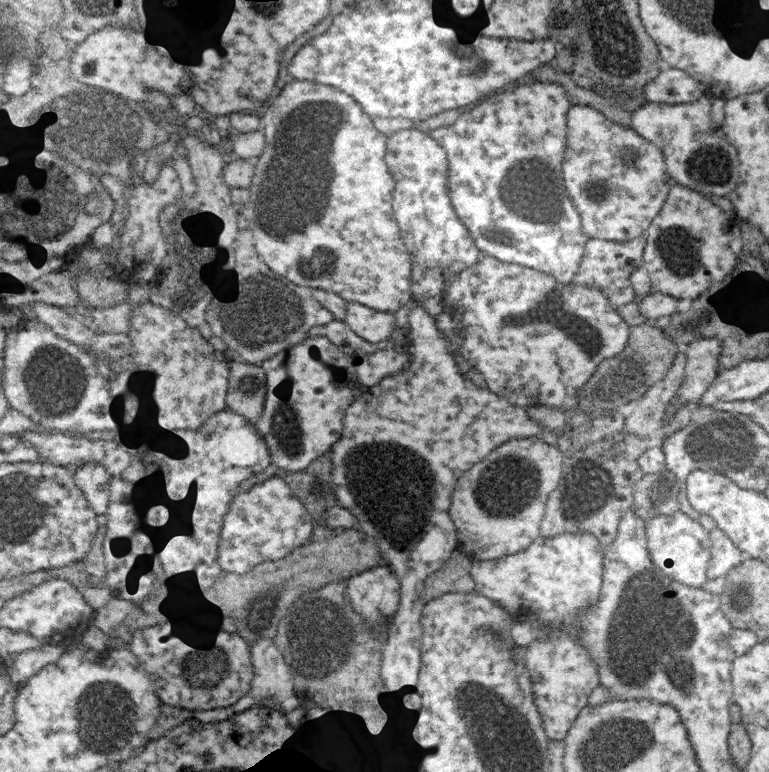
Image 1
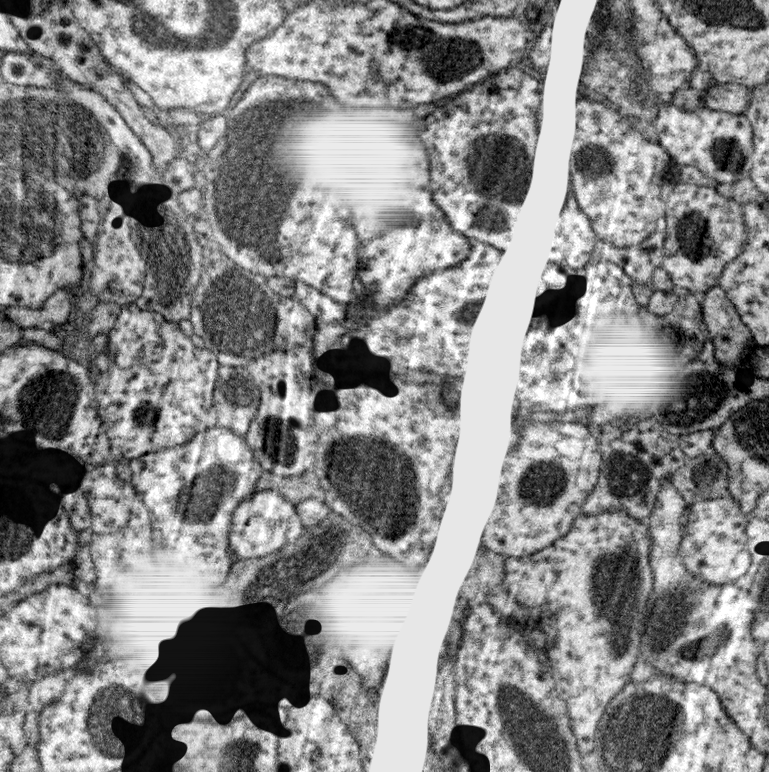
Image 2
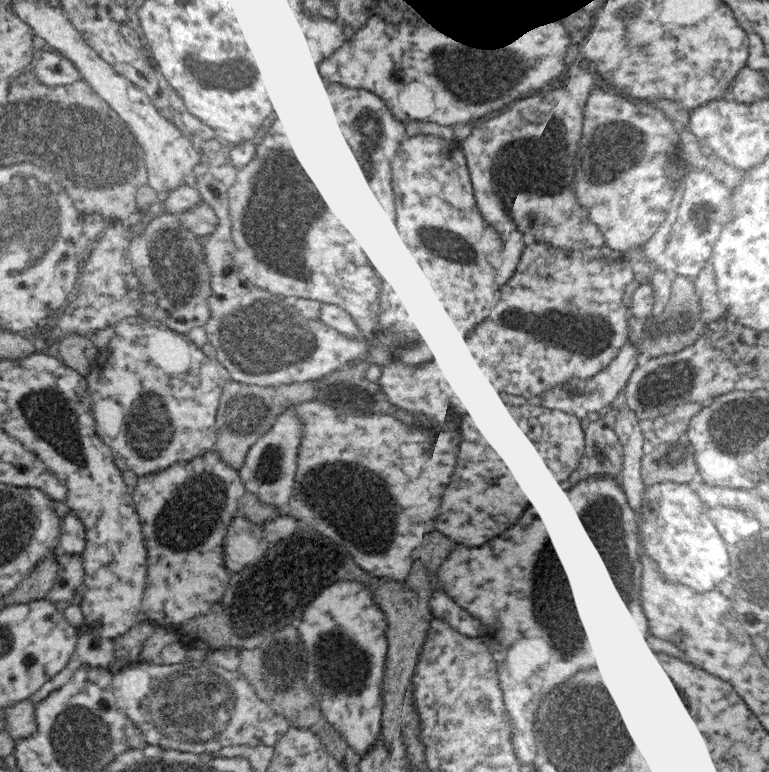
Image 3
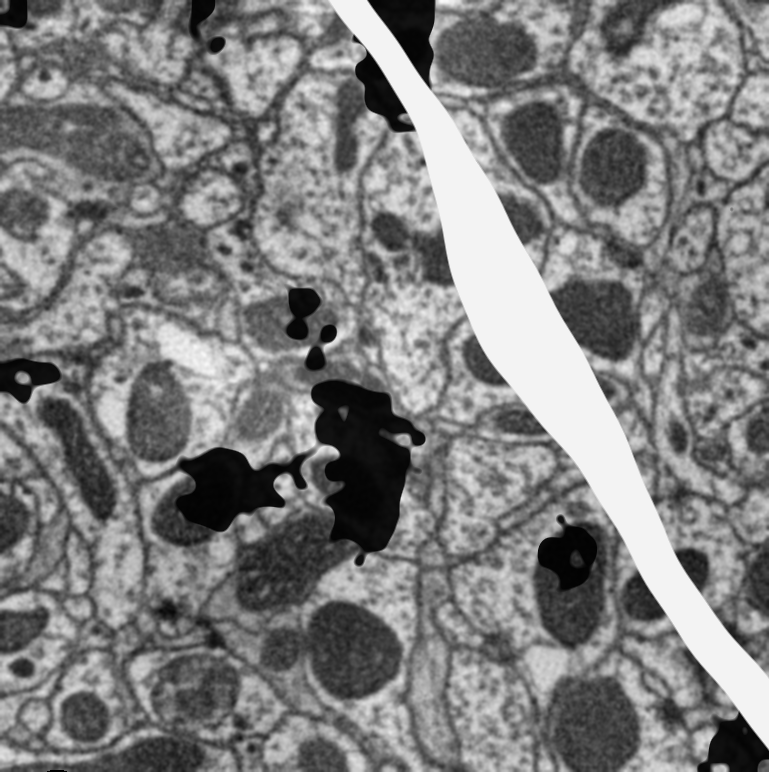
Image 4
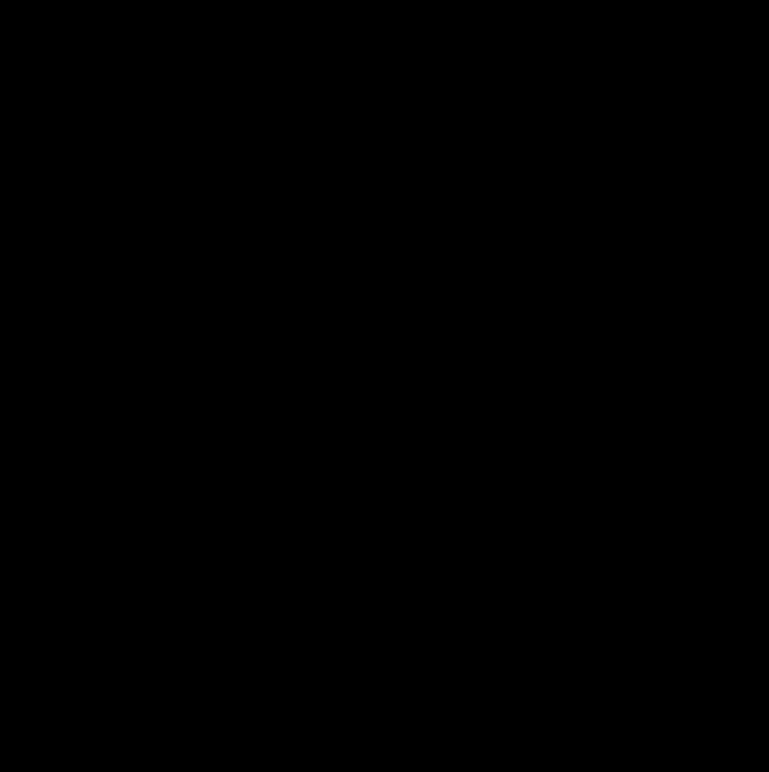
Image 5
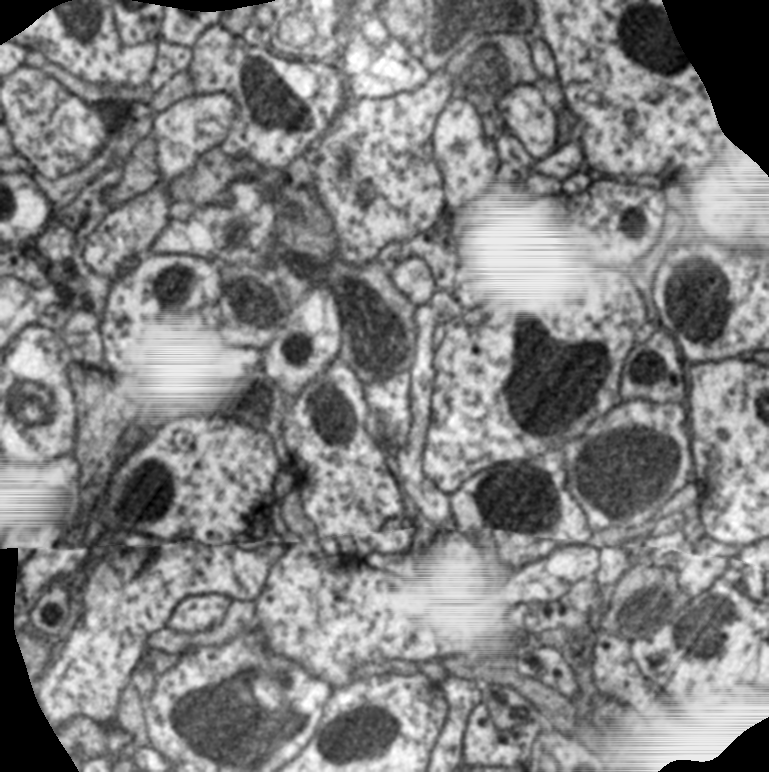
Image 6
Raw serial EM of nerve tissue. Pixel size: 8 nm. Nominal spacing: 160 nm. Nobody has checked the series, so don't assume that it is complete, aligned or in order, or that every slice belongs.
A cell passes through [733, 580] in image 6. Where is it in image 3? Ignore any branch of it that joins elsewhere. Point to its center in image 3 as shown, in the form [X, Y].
[747, 135]

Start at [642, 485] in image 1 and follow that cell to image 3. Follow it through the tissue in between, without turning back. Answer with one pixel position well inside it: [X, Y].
[676, 462]

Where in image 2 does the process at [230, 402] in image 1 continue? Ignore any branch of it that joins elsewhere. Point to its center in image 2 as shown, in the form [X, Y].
[237, 395]

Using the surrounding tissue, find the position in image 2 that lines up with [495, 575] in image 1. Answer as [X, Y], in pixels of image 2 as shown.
[525, 574]

